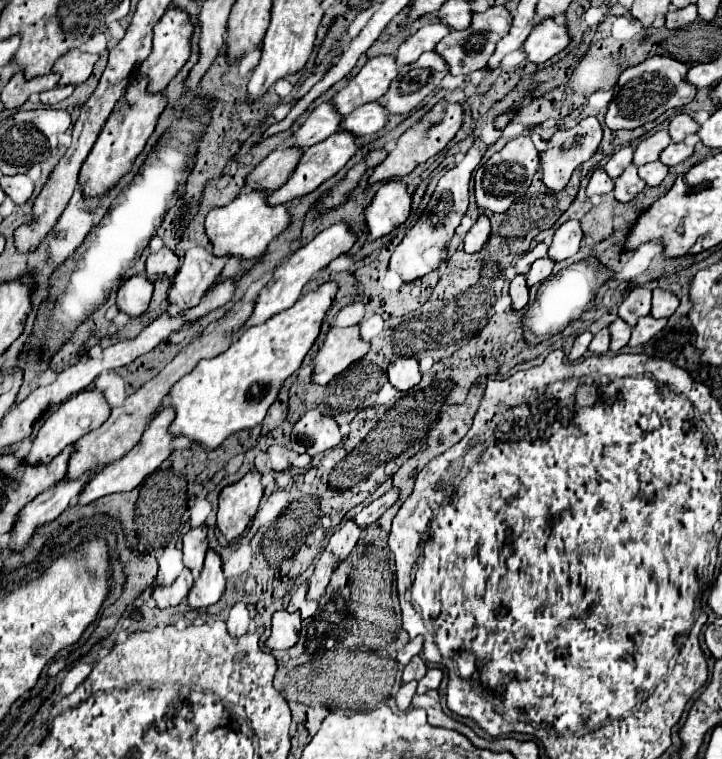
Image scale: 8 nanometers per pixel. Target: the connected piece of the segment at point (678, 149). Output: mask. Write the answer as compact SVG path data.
M670 144L662 154L660 154L660 162L664 162L666 166L676 166L680 162L684 162L686 158L690 158L694 152L694 148L686 146L686 144Z

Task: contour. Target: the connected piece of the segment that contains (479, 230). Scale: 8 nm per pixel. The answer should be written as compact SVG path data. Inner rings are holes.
M480 214L478 222L472 226L472 230L464 238L464 250L470 252L470 254L480 252L488 244L490 236L492 236L492 224L490 224L488 216Z

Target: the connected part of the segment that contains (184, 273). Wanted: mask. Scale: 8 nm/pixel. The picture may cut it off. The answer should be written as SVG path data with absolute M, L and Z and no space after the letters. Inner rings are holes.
M212 246L206 248L190 248L184 254L182 266L172 280L172 288L168 294L170 314L178 314L178 310L186 310L200 302L204 290L216 282L220 276L228 256L216 256Z

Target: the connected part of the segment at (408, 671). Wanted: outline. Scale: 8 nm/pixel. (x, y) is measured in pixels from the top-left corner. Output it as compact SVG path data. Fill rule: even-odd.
M414 656L414 658L408 662L408 666L404 668L404 682L422 680L426 672L428 672L428 666L426 666L426 662L422 660L422 656Z

